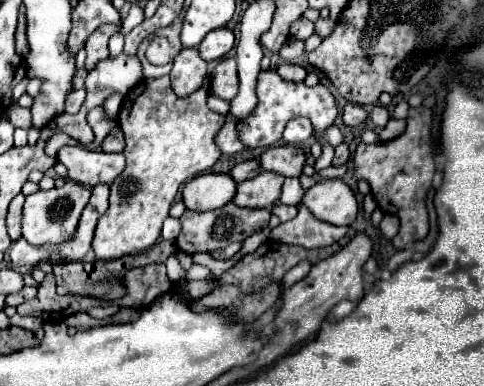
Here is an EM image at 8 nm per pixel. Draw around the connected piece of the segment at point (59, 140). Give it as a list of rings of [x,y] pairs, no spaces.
[[[55,133],[55,135],[49,139],[49,143],[47,143],[47,147],[45,147],[45,153],[51,155],[51,157],[55,157],[57,151],[59,151],[63,145],[73,145],[73,139],[67,137],[65,133]]]

